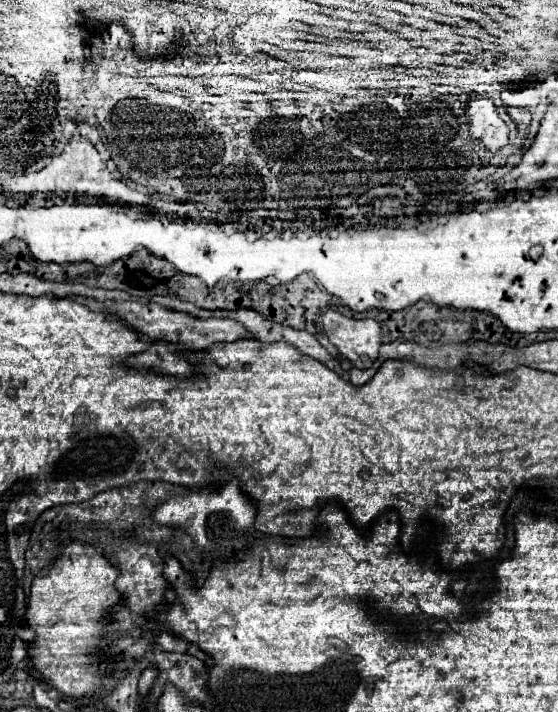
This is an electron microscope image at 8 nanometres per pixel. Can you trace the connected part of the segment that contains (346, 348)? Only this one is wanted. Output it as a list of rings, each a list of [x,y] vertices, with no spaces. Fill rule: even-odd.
[[[336,310],[324,312],[324,332],[338,352],[356,368],[370,368],[382,344],[380,324],[372,318],[346,318]]]

